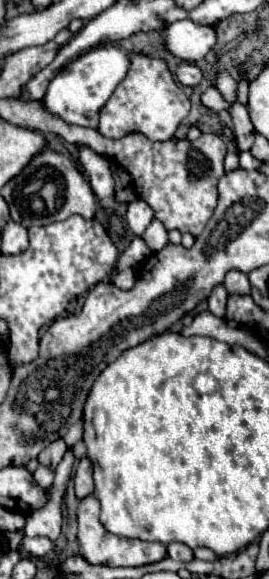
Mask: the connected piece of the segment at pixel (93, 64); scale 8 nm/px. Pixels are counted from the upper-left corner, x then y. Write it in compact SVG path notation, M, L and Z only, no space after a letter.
M115 45L95 47L85 55L81 55L79 59L71 61L63 71L57 73L57 77L49 83L43 103L47 103L47 109L59 115L65 123L75 123L95 129L99 123L101 107L107 103L115 87L125 79L129 65L131 65L129 53L125 53L121 47Z

